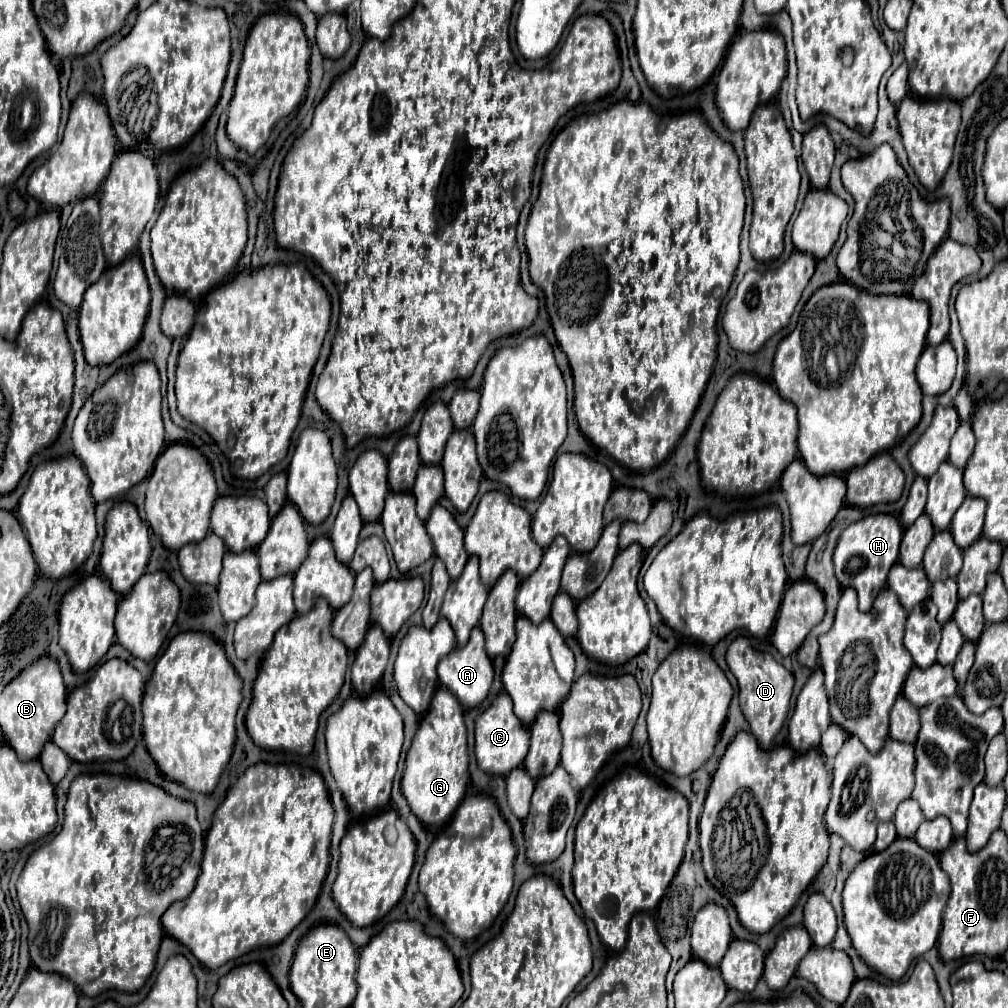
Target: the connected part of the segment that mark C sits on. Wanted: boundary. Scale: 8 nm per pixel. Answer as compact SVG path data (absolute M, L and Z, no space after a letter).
M501 692L493 704L475 720L475 756L483 772L495 776L507 776L511 770L519 768L529 750L529 730L519 726L519 718L513 714L511 698Z

